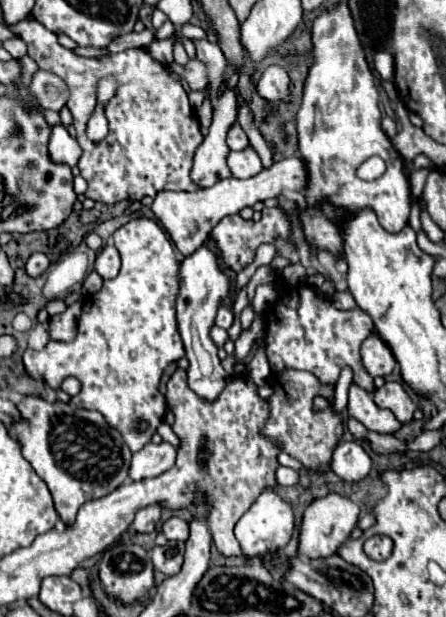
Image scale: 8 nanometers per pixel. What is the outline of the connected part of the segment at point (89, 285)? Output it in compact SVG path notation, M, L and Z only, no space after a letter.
M91 271L91 273L85 277L85 281L83 281L83 291L85 291L87 295L93 295L93 293L97 293L97 291L101 289L101 285L103 285L103 279L101 279L95 271Z

